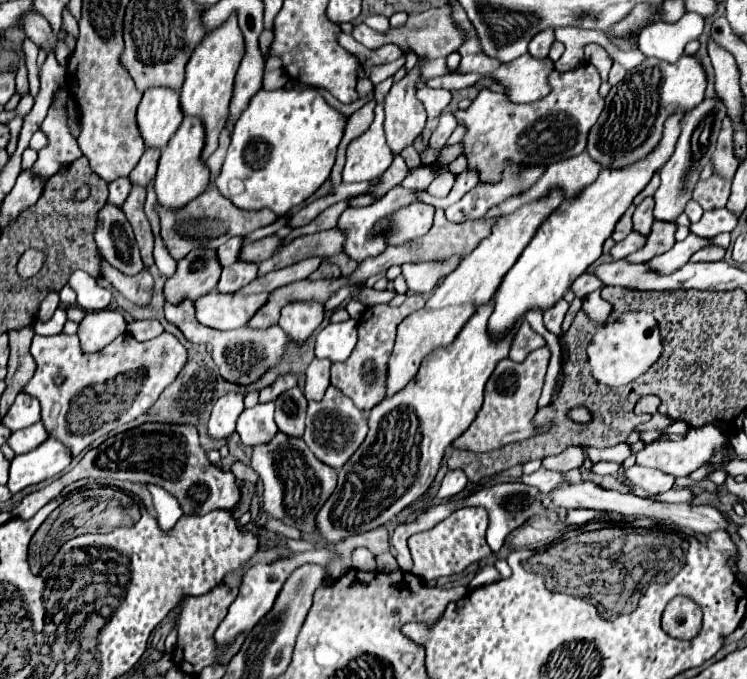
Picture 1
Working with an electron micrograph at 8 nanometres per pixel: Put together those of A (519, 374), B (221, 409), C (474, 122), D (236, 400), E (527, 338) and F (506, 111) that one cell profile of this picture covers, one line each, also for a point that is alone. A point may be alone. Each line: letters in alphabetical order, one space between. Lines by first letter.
A
B D
C F
E

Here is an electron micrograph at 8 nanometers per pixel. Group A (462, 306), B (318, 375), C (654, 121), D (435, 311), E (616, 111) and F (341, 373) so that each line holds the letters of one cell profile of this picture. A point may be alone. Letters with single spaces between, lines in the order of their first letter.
A D
B
C E
F

